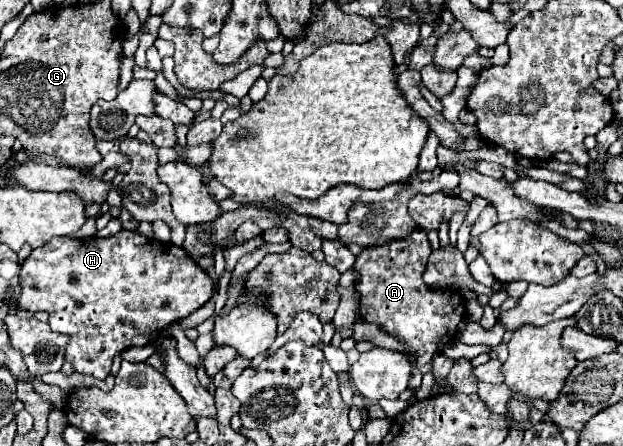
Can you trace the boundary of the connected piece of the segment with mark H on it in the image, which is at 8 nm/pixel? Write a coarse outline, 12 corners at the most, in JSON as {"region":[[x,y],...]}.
{"region":[[121,230],[55,236],[21,266],[19,310],[71,336],[103,380],[201,308],[213,278]]}

